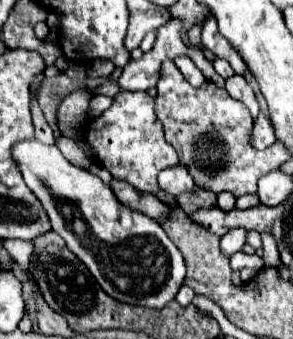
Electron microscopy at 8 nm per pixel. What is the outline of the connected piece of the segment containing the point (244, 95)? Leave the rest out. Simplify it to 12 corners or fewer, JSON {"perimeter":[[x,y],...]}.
{"perimeter":[[244,76],[226,80],[226,90],[234,100],[248,106],[254,120],[260,112],[252,86]]}

